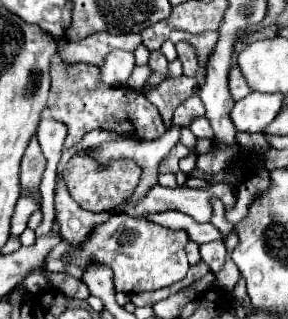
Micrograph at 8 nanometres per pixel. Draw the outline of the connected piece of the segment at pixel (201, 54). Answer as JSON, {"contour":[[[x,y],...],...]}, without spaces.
{"contour":[[[173,31],[173,33],[171,33],[171,41],[175,41],[175,43],[185,41],[185,43],[189,43],[189,45],[195,49],[197,61],[199,61],[199,77],[197,77],[197,79],[203,79],[203,77],[205,77],[205,65],[207,65],[207,61],[209,61],[209,55],[213,53],[215,43],[217,43],[217,33],[191,35],[191,33]]]}

